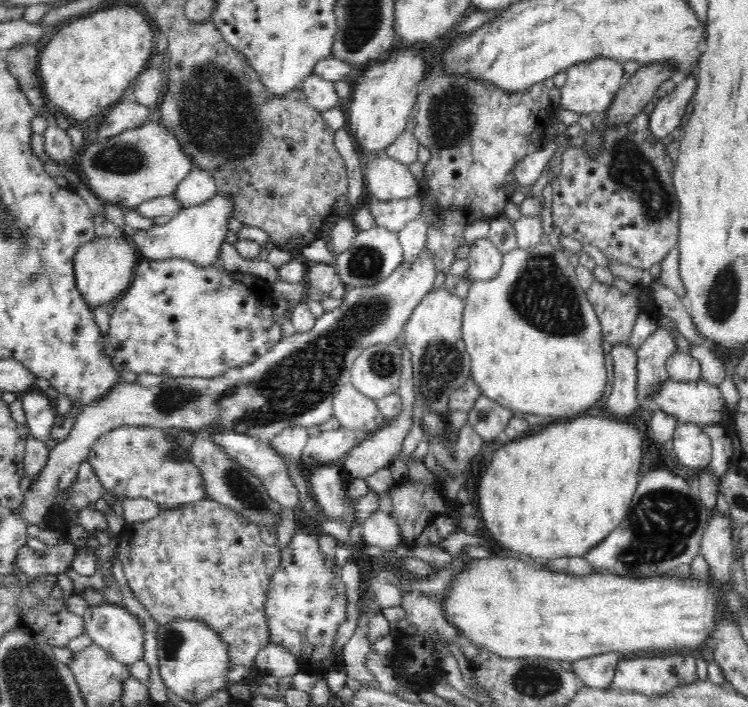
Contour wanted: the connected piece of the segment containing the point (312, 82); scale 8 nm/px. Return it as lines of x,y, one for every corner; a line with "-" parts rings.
312,75
302,81
299,88
304,93
308,105
315,110
324,112
330,108
345,107
345,103
338,99
332,81

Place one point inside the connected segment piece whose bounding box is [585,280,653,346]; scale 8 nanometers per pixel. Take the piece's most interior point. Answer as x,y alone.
617,313

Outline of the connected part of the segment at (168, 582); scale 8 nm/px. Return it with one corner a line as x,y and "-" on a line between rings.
210,498
199,500
198,503
191,506
180,508
176,511
161,511
158,516
148,520
148,522
130,523
127,522
122,531
118,534
118,559
122,562
122,572
126,577
126,584
130,587
136,600
145,606
149,612
152,620
163,627
164,624
170,623
174,619
197,619
205,626
214,632
217,632
218,638
226,645
226,652
229,655
229,666
242,666
251,667
254,669
254,661
260,650
268,646
268,627
265,622
264,603
267,596
268,584
272,574
276,572
280,566
280,550
275,545
268,546
264,544
261,538
261,531
259,528
244,518
241,513
236,512
234,509
226,507

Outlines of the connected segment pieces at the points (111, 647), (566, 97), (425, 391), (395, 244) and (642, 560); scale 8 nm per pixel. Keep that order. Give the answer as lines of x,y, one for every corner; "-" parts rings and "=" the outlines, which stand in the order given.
101,602
89,606
83,615
86,637
107,650
116,661
130,666
144,660
144,635
140,620
121,605
=
599,58
590,60
588,63
576,64
575,67
568,68
565,73
568,78
559,88
560,102
554,106
553,114
559,115
561,110
570,110
580,116
593,112
606,112
620,90
625,72
622,63
=
448,286
430,290
406,321
403,333
412,355
415,406
439,414
448,413
450,395
471,376
471,360
463,341
461,326
465,301
448,292
=
374,226
368,230
358,230
350,248
341,252
336,256
334,267
339,274
341,282
346,286
346,289
350,287
371,287
374,284
386,280
388,276
395,272
396,268
400,267
400,264
404,262
403,246
399,242
399,233
388,230
386,228
=
654,469
641,475
632,504
620,525
584,558
598,573
628,578
674,577
676,568
700,555
704,530
713,510
700,500
697,487
677,472

